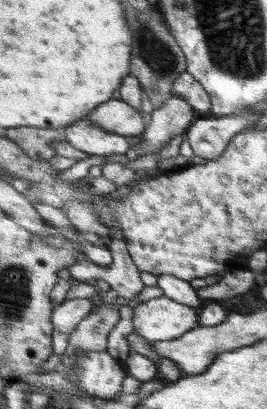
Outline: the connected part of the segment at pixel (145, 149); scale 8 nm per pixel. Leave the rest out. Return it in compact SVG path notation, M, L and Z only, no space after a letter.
M173 96L165 101L164 107L150 113L150 116L151 123L140 134L140 144L131 146L138 153L138 157L157 153L172 137L180 136L184 129L188 129L194 113L188 102Z

